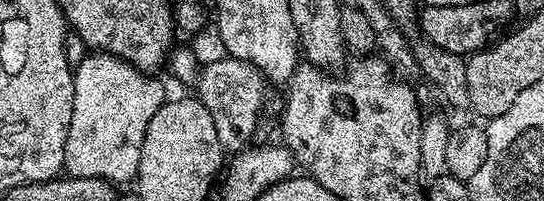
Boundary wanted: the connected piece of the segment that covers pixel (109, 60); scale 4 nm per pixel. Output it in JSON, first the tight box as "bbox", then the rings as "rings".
{"bbox":[64,52,168,183],"rings":[[[90,52],[74,70],[74,103],[68,140],[64,144],[64,170],[71,178],[102,178],[108,183],[133,183],[138,176],[141,145],[157,110],[168,101],[168,94],[158,76],[147,76],[130,62],[105,52]]]}

